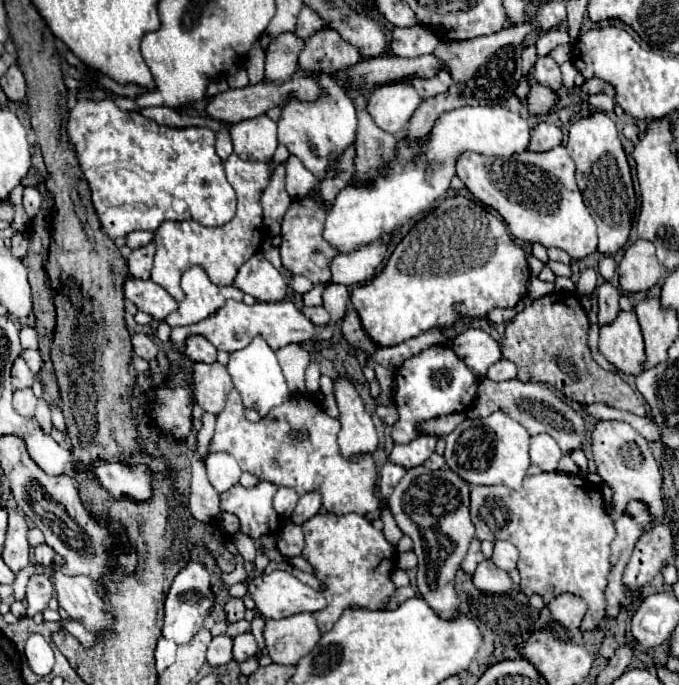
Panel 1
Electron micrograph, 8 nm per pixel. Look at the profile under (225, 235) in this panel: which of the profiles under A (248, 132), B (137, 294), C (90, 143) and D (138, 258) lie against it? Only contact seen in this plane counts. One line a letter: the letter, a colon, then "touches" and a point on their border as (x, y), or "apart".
A: touches (248, 160)
B: touches (165, 290)
C: touches (201, 223)
D: touches (152, 259)

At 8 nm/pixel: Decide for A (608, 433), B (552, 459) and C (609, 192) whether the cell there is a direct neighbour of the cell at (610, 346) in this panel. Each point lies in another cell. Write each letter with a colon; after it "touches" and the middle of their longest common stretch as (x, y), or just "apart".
A: apart
B: apart
C: apart

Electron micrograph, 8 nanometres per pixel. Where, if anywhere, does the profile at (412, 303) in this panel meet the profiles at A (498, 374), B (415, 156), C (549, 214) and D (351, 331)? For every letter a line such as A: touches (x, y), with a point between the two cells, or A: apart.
A: apart
B: touches (435, 204)
C: touches (508, 229)
D: touches (365, 328)

